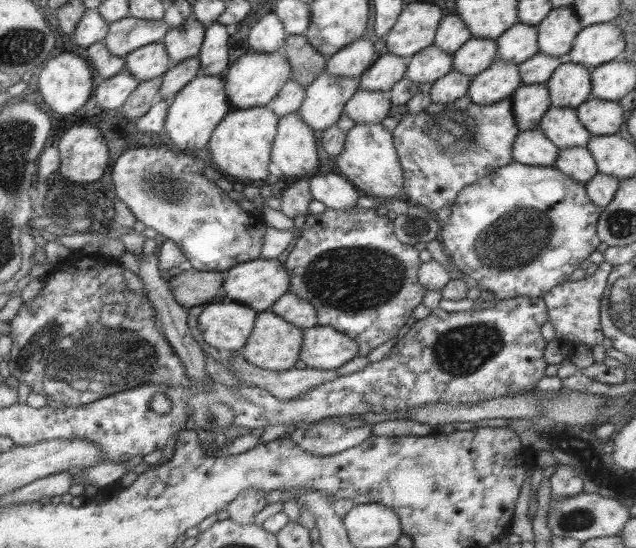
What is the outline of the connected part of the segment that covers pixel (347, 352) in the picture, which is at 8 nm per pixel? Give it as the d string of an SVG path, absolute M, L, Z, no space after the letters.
M316 325L303 329L300 358L308 367L336 370L359 356L359 344L333 326Z

